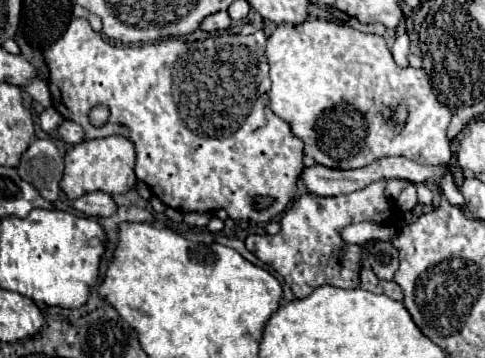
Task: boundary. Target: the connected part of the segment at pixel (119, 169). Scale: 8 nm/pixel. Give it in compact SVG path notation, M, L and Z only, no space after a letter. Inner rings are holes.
M109 136L109 138L85 140L81 144L75 144L65 152L63 162L65 162L65 170L63 170L59 188L65 192L69 200L77 200L83 194L89 194L95 190L101 190L113 196L125 194L127 190L135 188L135 182L137 182L137 176L133 172L135 148L123 136Z

